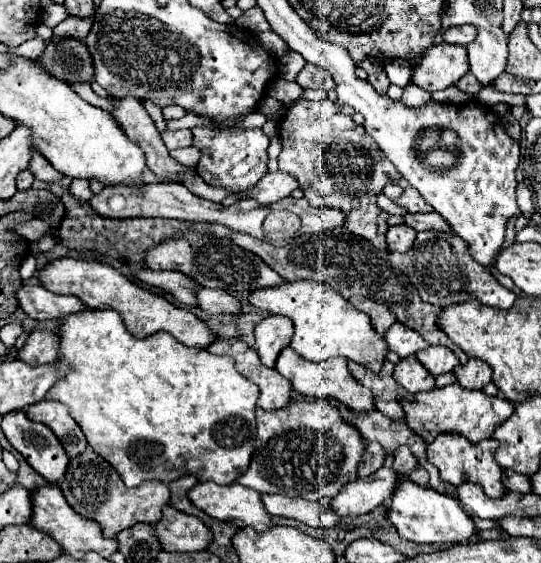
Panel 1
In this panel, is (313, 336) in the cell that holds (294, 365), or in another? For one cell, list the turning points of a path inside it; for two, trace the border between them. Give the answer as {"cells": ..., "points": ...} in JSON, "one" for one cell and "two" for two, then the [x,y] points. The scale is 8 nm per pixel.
{"cells":"two","points":[[290,345],[296,351],[296,354],[312,362],[322,363],[335,357],[344,357],[349,361]]}

